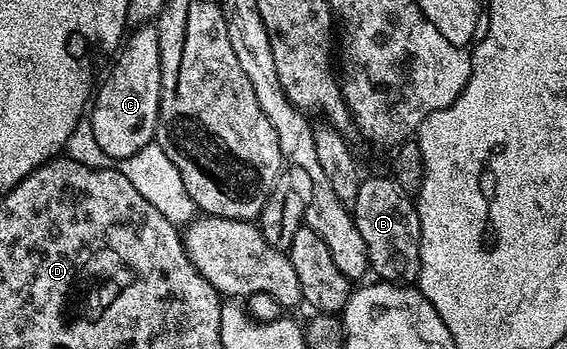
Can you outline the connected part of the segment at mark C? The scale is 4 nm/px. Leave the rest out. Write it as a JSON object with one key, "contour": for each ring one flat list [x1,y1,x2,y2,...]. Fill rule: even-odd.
{"contour":[[146,24,139,26,133,34,132,38,130,35,126,39,125,45,110,63,112,66,107,79,98,83,89,110,93,136,111,160,128,158,148,146,154,139,158,124,161,96,161,48,158,32,154,25]]}

